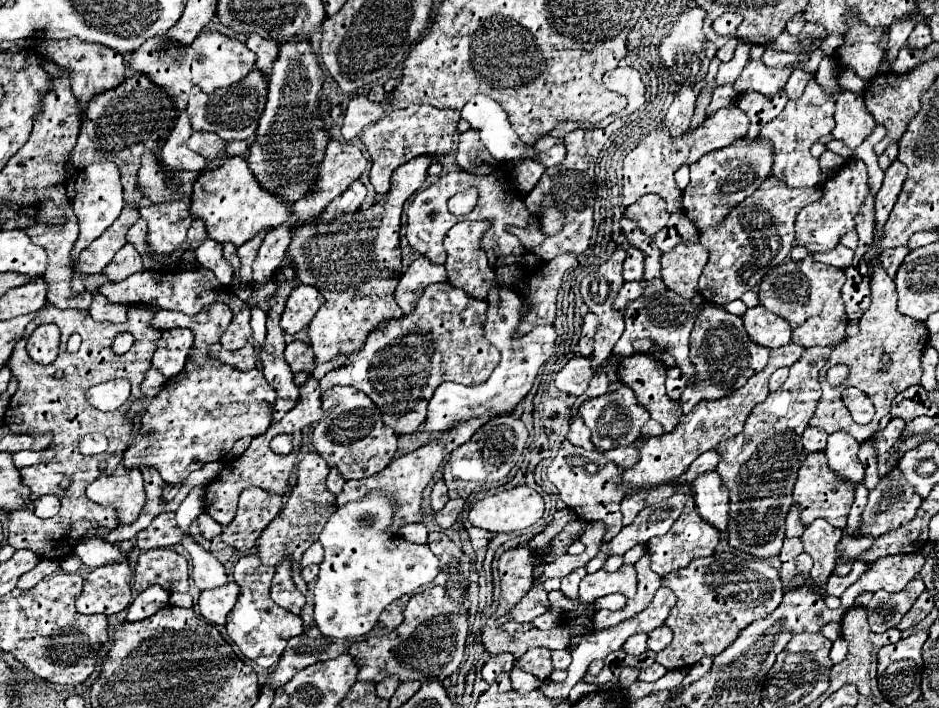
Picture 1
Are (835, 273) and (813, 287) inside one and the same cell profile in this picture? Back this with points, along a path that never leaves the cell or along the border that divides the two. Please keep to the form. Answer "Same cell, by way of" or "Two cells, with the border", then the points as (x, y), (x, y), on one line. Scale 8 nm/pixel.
Same cell, by way of (824, 282)

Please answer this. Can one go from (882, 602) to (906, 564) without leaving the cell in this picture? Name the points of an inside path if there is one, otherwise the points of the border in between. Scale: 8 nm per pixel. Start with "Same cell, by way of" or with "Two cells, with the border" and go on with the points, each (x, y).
Two cells, with the border (872, 594), (875, 591), (881, 591), (881, 589), (893, 593), (902, 591), (907, 586), (907, 583), (909, 583), (909, 581), (918, 578)

